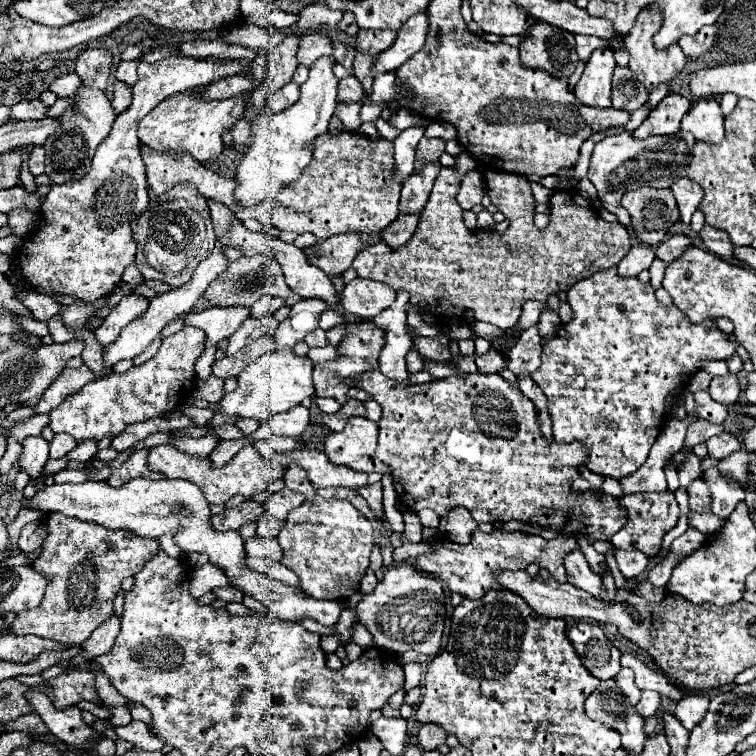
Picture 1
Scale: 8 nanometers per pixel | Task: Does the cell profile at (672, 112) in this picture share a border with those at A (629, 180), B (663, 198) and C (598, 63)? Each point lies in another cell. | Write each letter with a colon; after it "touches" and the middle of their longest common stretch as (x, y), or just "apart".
A: touches (654, 135)
B: apart
C: apart

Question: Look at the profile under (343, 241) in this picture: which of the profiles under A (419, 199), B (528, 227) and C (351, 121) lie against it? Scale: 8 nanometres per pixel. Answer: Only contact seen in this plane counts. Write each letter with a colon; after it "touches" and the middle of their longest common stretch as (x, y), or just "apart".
A: apart
B: touches (363, 250)
C: apart

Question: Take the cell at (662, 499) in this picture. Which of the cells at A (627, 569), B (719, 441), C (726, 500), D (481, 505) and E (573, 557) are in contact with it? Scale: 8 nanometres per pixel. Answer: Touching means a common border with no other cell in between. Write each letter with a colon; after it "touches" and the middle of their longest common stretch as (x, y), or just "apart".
A: touches (637, 550)
B: apart
C: apart
D: touches (626, 520)
E: apart

